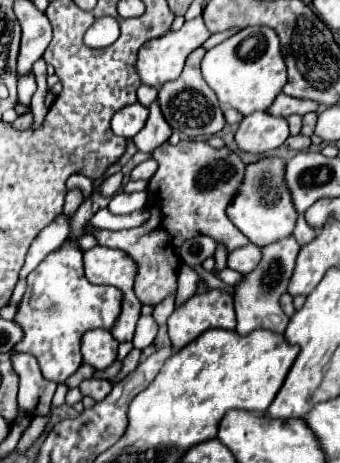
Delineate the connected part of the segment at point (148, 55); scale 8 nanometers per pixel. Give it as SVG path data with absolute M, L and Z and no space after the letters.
M202 16L194 18L194 20L188 20L184 22L184 26L176 32L168 32L160 38L154 38L150 42L146 42L140 52L138 52L138 62L136 62L136 70L140 74L140 80L148 86L154 86L154 88L160 88L164 82L170 82L170 80L176 80L184 68L184 62L188 58L190 52L194 52L198 46L202 46L206 40L210 38L210 32L208 28L204 26L204 20Z

